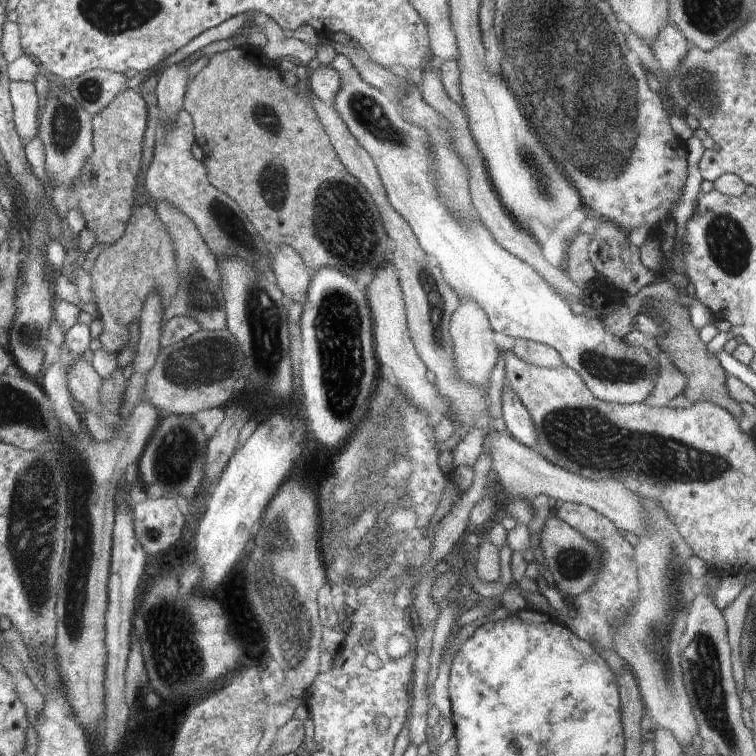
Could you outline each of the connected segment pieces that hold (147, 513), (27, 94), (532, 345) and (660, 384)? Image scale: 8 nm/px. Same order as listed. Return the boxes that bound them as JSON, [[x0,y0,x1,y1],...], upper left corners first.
[[132,496,186,556],[12,81,41,142],[514,339,563,369],[642,358,687,407]]

